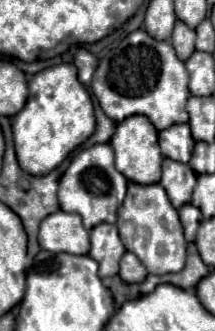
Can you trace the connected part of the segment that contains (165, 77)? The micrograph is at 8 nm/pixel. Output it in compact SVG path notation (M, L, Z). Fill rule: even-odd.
M145 29L129 33L117 49L107 53L93 75L91 89L109 119L121 123L131 115L145 115L163 131L177 123L187 123L189 115L185 103L189 99L189 73L185 65L177 59L173 45L169 41L157 41L147 35Z

